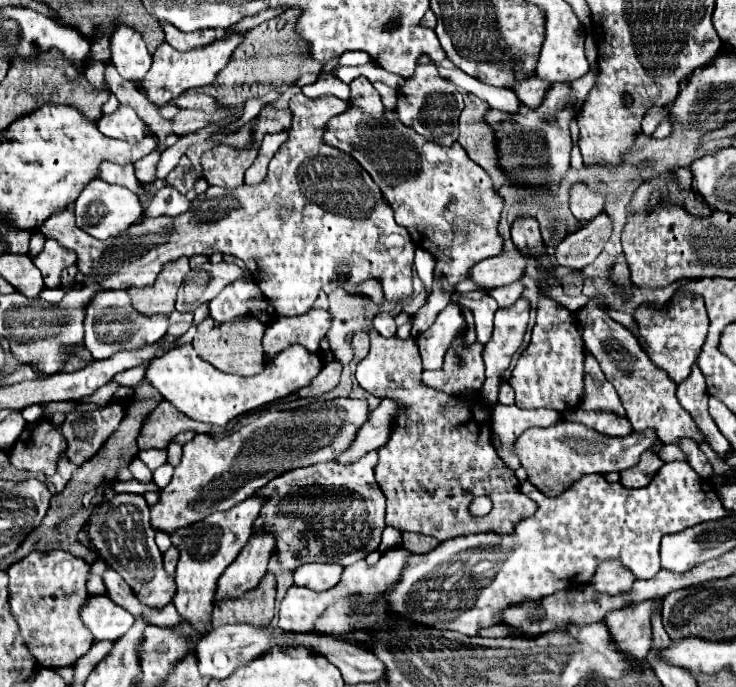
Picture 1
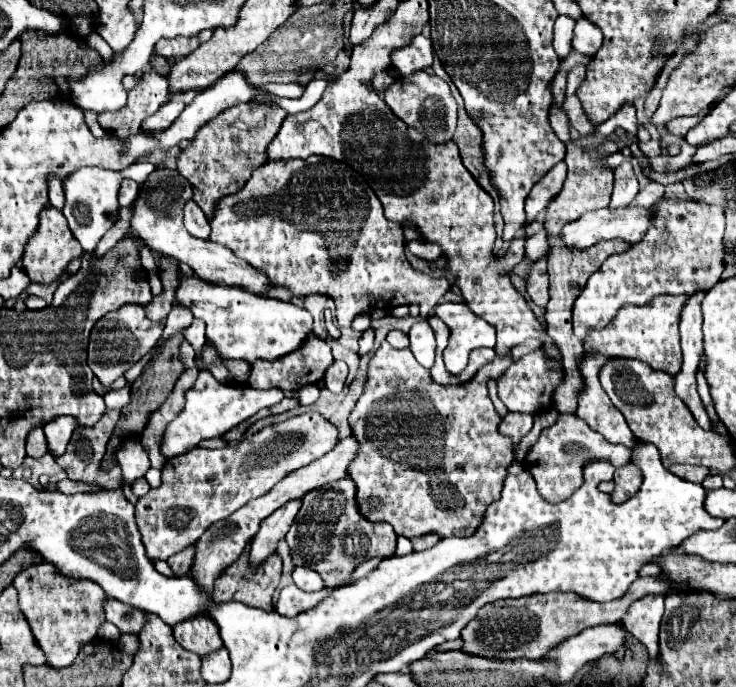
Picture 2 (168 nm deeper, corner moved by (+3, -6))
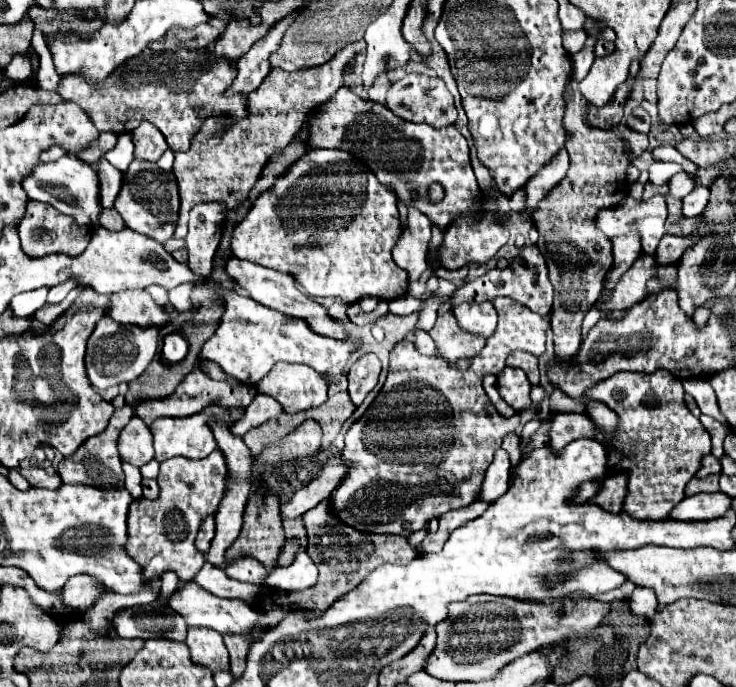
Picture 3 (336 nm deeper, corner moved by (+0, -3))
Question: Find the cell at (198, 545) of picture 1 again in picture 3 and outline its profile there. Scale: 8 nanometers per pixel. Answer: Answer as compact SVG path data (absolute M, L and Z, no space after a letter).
M189 627L185 643L191 649L191 659L195 659L195 663L205 665L211 671L229 665L229 651L217 631L205 627Z

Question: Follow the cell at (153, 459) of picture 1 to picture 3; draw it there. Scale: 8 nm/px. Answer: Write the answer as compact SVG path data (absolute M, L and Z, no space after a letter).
M137 415L131 417L119 435L119 455L125 463L131 463L135 467L143 467L155 457L153 435Z

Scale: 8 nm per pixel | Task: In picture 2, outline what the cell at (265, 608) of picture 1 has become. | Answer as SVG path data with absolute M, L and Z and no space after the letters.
M244 550L244 554L232 566L228 566L215 581L212 599L214 600L214 592L219 591L219 599L217 600L222 600L220 603L238 601L244 602L246 606L270 610L272 608L272 594L280 582L280 574L282 574L282 558L278 554L270 554L260 564L260 570L252 570L252 566L248 566L248 550Z

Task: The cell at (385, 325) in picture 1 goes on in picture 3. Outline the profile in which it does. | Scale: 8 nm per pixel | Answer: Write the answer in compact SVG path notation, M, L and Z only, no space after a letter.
M413 331L415 335L415 349L423 355L435 355L435 341L429 337L429 333Z

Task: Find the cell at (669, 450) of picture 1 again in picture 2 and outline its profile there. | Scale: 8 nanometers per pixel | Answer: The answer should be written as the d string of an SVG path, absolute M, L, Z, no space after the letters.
M684 464L670 466L670 472L676 474L678 478L684 478L684 480L696 482L696 484L702 484L704 478L710 474L710 470L704 468L704 466L684 466Z

